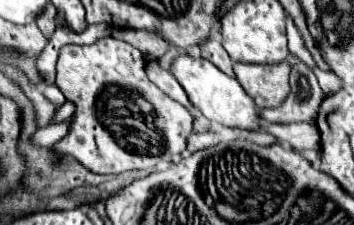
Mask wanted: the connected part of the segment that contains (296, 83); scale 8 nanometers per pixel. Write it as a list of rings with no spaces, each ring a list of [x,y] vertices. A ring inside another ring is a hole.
[[[291,55],[291,93],[277,109],[261,109],[259,117],[267,123],[293,123],[293,121],[313,121],[317,117],[323,91],[311,67],[307,67],[299,57]]]

